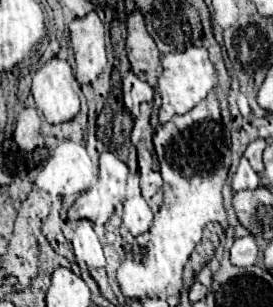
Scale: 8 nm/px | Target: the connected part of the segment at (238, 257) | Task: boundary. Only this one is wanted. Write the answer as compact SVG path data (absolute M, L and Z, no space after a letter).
M243 236L243 238L235 238L233 246L231 246L231 264L235 266L251 266L255 264L257 258L257 244L255 238Z

